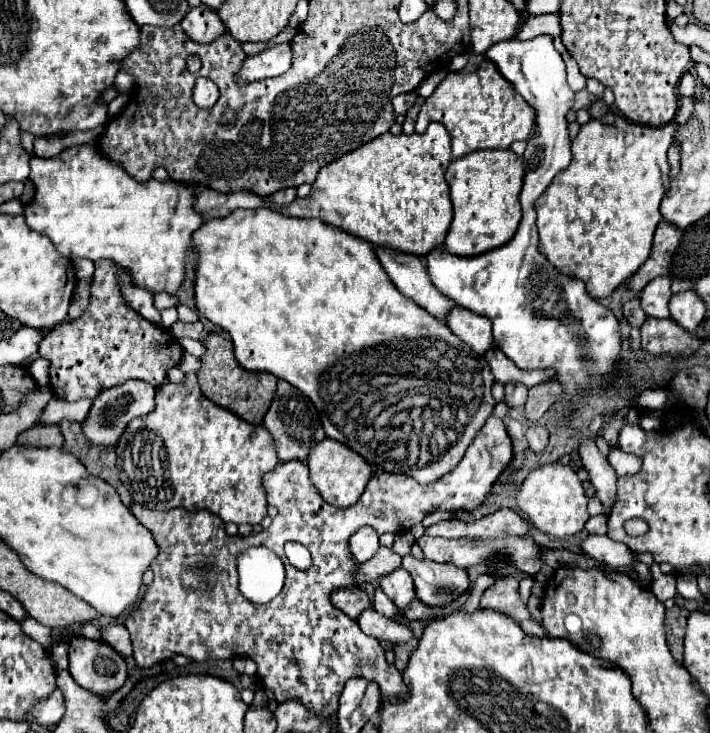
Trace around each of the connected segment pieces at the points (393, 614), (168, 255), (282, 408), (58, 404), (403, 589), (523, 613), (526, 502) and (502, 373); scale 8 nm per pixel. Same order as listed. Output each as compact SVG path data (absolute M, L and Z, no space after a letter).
M377 586L377 592L375 592L375 598L373 598L373 608L379 612L379 614L383 614L383 616L387 616L387 618L397 618L399 614L401 614L401 610L379 590L379 586Z
M91 144L67 148L53 158L33 156L29 178L35 184L35 196L25 206L25 220L33 230L49 236L63 258L107 258L127 266L139 288L153 290L153 294L163 290L169 294L177 292L185 276L183 252L191 248L191 234L203 224L203 218L191 210L191 202L195 200L191 188L157 180L141 184L129 174L123 174L119 166L111 166Z
M279 380L279 384L277 384L277 392L275 392L275 398L273 398L273 402L263 418L263 426L275 438L275 450L277 450L279 462L307 460L309 450L317 442L325 440L325 432L323 432L323 426L319 422L319 414L317 414L313 402L285 380Z
M53 396L39 416L39 426L53 426L53 424L59 424L61 420L83 422L83 416L87 416L89 408L91 408L91 400L67 402L63 398Z
M397 568L395 572L387 574L381 580L381 590L401 608L405 610L417 596L415 596L415 584L411 574L407 574L407 570Z
M501 578L497 580L491 588L487 588L481 596L479 608L491 608L497 610L501 614L511 616L527 634L533 636L545 636L545 630L539 622L535 622L531 618L531 614L527 612L527 606L519 600L519 592L517 592L519 584L515 578Z
M545 464L533 470L517 492L517 508L525 518L543 534L549 536L571 536L583 530L589 514L587 514L587 496L577 472L569 466Z
M495 348L487 350L485 358L487 358L489 368L491 368L493 376L495 376L495 382L501 382L501 384L515 382L515 384L525 384L527 388L533 388L541 380L545 380L545 378L549 378L553 374L551 370L547 370L547 372L537 372L535 370L535 372L523 374L523 370L519 370L501 350L495 350Z

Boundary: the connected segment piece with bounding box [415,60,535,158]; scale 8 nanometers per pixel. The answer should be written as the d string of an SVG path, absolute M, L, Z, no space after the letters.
M483 60L481 66L471 74L449 72L445 76L445 80L435 88L435 92L421 106L421 112L419 112L417 124L415 124L415 132L423 134L431 122L441 122L449 130L451 140L453 140L451 143L452 157L461 158L475 150L509 148L511 142L515 142L515 140L529 140L535 130L535 108L527 106L527 102L515 92L511 82L507 82L503 78L499 68L491 60Z

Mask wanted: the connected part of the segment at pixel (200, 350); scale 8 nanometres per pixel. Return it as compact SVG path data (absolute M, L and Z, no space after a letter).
M182 338L179 340L184 352L190 353L200 358L205 353L204 344L201 341L193 340L191 338Z

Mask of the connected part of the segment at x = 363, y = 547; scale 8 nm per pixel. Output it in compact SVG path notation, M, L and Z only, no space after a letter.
M363 526L351 536L349 546L351 546L351 554L355 556L355 562L363 564L379 550L379 534L371 526Z

